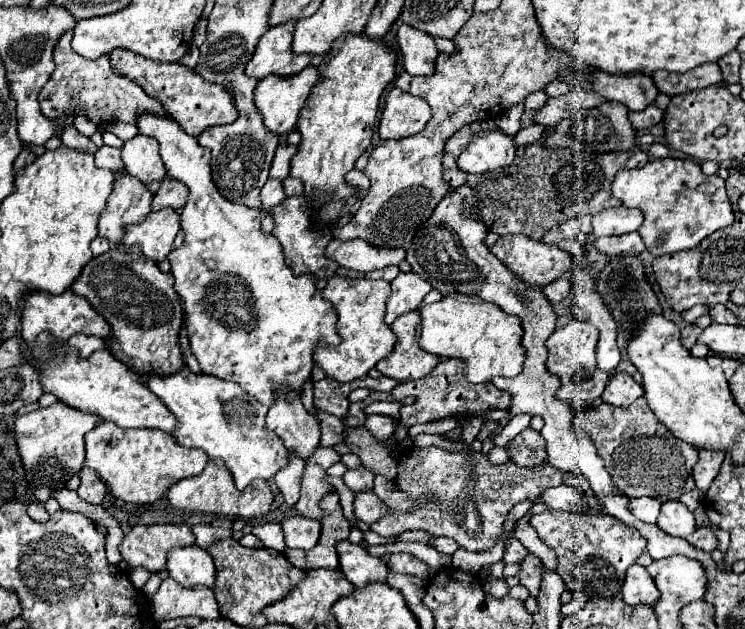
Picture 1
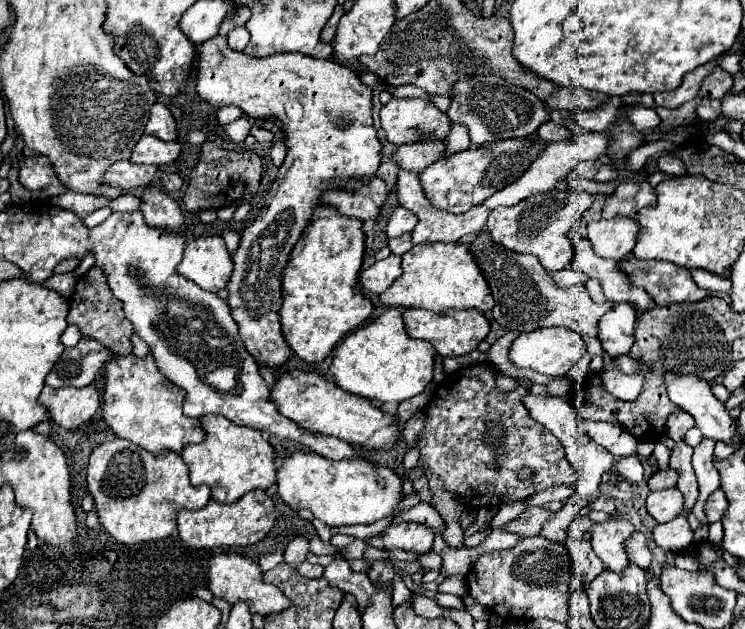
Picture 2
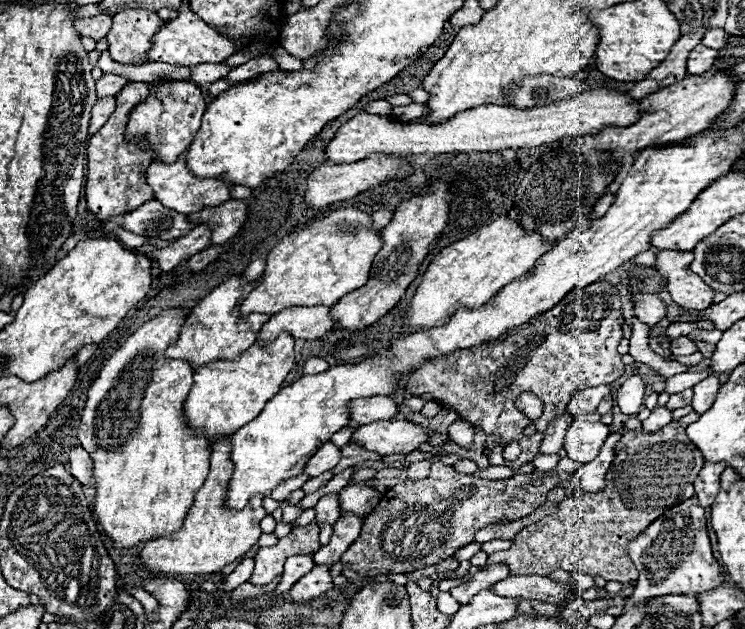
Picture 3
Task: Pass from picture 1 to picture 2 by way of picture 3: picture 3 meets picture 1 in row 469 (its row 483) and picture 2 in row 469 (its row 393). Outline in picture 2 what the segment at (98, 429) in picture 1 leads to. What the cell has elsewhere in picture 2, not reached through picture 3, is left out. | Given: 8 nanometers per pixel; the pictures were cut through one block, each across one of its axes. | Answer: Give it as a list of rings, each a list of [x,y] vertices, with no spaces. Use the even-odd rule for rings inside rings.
[[[122,438],[102,442],[90,454],[88,490],[106,532],[128,546],[170,536],[176,530],[180,510],[200,510],[210,502],[210,488],[190,484],[188,466],[178,454],[152,456],[138,444]]]

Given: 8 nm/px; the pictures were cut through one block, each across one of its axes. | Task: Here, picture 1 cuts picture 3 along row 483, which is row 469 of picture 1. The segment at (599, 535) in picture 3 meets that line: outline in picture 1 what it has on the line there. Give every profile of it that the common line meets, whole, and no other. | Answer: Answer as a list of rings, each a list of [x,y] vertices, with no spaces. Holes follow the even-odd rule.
[[[636,400],[628,408],[610,406],[606,402],[578,412],[574,428],[584,430],[596,444],[600,458],[614,484],[628,498],[650,496],[662,502],[678,500],[684,492],[694,490],[694,464],[698,462],[698,450],[684,440],[678,440],[664,424],[654,418],[646,400]]]

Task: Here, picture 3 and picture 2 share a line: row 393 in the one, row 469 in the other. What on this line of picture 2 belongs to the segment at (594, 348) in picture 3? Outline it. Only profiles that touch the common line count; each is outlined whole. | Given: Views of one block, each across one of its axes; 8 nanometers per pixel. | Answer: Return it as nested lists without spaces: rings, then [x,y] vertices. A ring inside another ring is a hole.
[[[474,364],[468,368],[462,368],[454,374],[450,374],[440,388],[436,390],[434,398],[430,400],[426,408],[426,426],[422,430],[420,438],[420,460],[418,466],[410,470],[410,480],[416,480],[418,476],[426,476],[430,470],[434,476],[438,476],[444,484],[444,490],[452,492],[460,498],[462,504],[468,508],[482,508],[482,506],[502,506],[506,502],[514,500],[526,500],[550,486],[568,486],[572,488],[578,480],[578,474],[574,472],[572,464],[566,460],[566,450],[562,448],[560,440],[542,424],[532,420],[530,412],[526,412],[524,404],[514,398],[522,396],[524,388],[518,388],[514,392],[500,392],[494,384],[494,370],[486,364]],[[522,468],[530,468],[532,476],[528,480],[520,480],[518,474]]]

